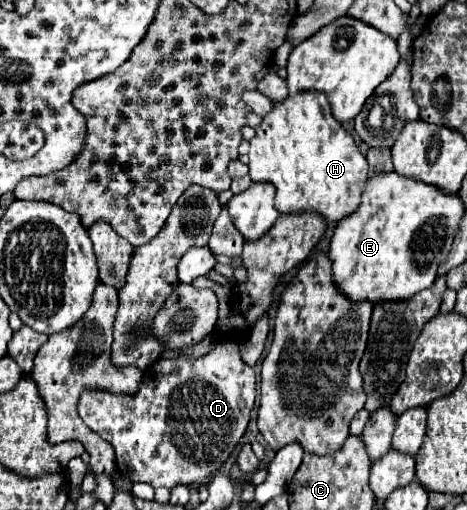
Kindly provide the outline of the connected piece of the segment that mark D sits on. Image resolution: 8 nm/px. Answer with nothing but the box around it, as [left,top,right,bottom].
[79,341,255,489]

